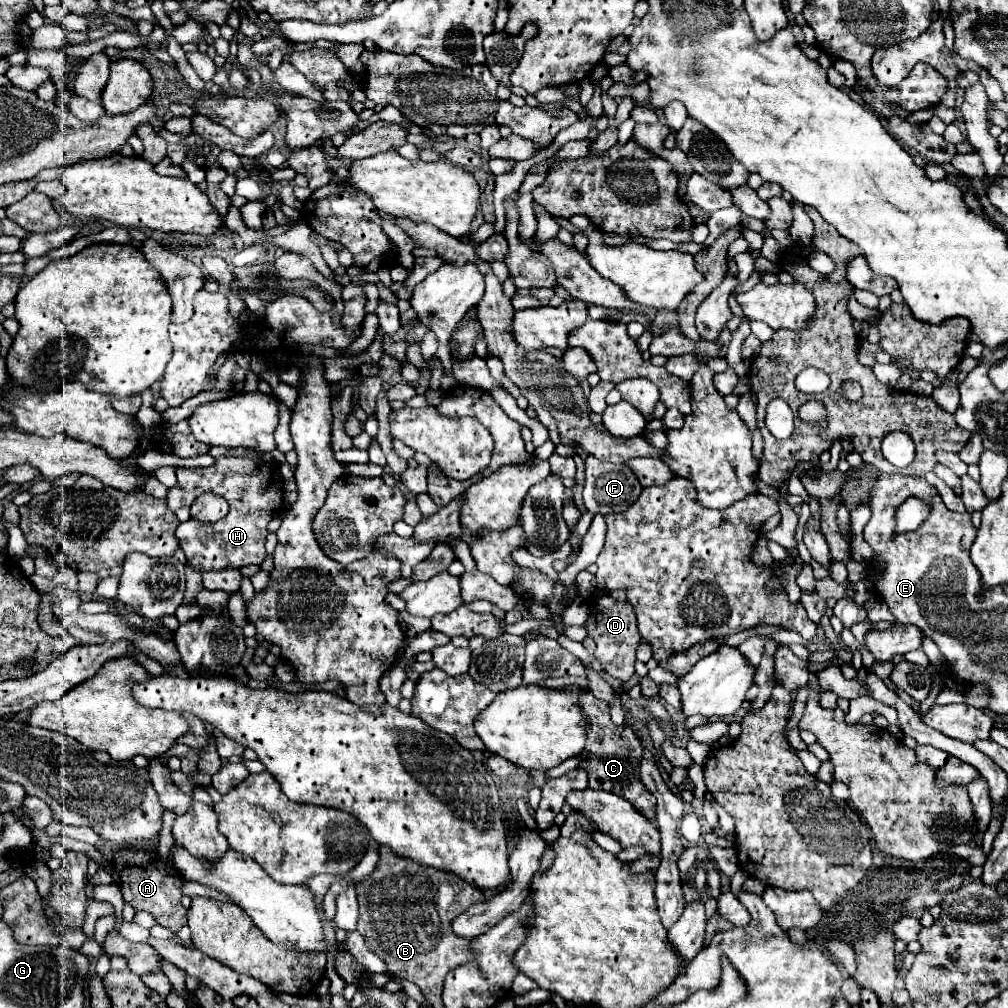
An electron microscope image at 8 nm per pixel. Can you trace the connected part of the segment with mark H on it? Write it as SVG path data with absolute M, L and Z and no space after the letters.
M262 454L254 458L234 458L234 456L220 456L214 466L199 467L196 470L180 468L176 470L176 478L182 490L194 490L200 494L212 493L226 498L230 504L230 512L210 524L200 520L182 522L176 530L180 538L180 546L188 558L188 566L194 572L212 572L212 570L228 570L228 568L242 568L246 564L262 564L264 560L264 540L266 540L266 526L272 518L278 516L282 506L282 474L276 466L266 464Z

